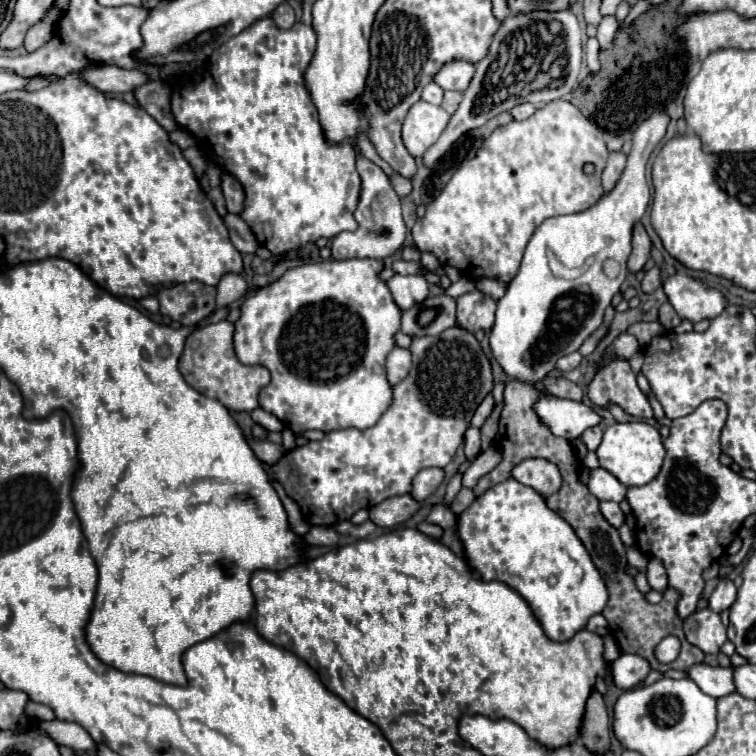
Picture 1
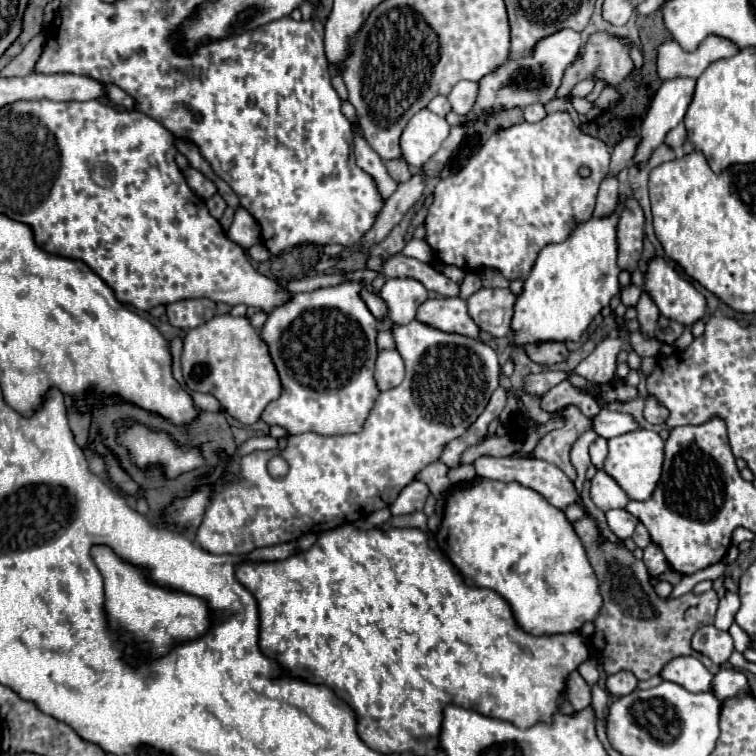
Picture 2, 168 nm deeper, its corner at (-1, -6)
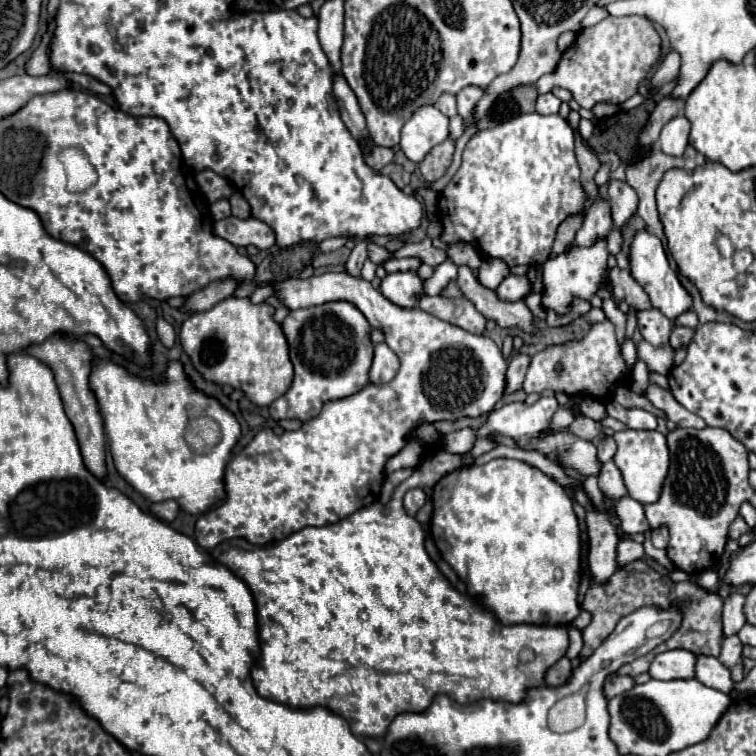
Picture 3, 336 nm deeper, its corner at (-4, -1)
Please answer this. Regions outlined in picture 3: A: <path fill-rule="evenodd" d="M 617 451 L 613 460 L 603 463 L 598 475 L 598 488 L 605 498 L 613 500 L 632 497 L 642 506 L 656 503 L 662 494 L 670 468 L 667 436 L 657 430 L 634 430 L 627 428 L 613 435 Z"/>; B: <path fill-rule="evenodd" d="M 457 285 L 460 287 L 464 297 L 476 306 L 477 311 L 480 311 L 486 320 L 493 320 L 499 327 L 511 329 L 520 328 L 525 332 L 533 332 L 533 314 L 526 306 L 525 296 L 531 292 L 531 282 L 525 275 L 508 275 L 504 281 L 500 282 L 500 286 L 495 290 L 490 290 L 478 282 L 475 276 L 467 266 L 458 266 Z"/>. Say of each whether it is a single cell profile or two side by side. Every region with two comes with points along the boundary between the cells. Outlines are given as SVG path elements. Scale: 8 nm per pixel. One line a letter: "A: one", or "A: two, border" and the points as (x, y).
A: two, border (613, 459), (621, 473), (628, 495)
B: two, border (495, 290), (497, 296), (506, 300), (523, 299)

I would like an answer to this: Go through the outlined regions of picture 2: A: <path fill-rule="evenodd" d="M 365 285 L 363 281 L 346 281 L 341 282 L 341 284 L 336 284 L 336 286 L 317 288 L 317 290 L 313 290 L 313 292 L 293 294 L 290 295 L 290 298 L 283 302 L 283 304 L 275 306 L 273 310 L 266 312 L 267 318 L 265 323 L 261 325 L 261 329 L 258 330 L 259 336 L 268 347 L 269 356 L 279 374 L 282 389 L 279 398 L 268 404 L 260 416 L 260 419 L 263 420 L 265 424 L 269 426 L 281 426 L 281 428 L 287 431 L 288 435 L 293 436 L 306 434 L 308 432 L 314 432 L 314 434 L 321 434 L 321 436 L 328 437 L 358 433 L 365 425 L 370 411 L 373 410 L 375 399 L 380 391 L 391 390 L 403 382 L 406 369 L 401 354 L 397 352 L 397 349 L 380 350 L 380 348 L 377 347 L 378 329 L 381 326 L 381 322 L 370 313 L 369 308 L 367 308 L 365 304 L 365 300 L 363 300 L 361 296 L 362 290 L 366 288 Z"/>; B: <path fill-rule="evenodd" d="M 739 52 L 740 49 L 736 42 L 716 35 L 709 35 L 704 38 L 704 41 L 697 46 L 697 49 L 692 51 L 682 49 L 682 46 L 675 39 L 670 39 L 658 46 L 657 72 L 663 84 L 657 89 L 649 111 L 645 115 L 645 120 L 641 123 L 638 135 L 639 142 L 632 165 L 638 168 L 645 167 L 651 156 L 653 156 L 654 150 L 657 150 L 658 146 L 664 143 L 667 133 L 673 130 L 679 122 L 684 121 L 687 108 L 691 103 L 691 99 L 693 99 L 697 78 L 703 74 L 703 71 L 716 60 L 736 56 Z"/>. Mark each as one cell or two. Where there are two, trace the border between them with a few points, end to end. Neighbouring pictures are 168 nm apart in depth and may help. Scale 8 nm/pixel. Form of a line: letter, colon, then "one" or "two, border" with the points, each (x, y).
A: two, border (380, 350), (373, 366), (373, 377), (379, 391)
B: two, border (696, 80), (692, 77), (679, 76), (663, 81)

